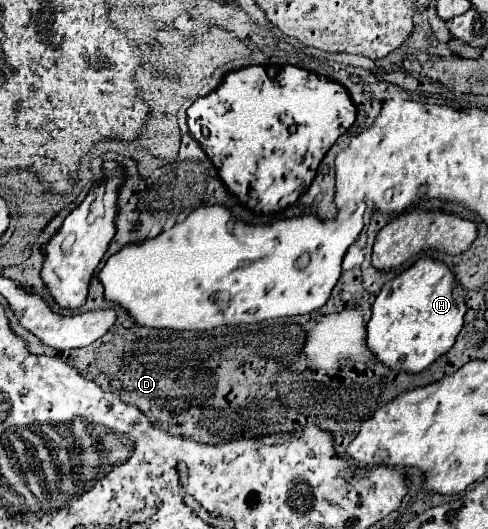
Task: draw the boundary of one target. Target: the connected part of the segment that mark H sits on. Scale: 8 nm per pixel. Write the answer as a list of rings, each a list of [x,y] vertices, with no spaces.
[[[419,258],[377,294],[367,324],[367,346],[383,366],[419,374],[451,350],[463,328],[465,312],[465,290],[453,272],[443,262]]]

